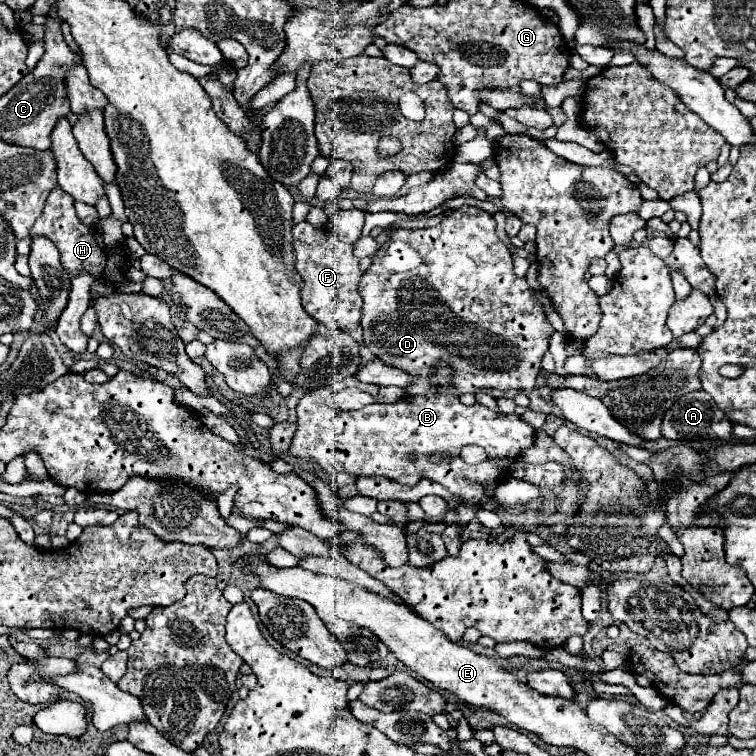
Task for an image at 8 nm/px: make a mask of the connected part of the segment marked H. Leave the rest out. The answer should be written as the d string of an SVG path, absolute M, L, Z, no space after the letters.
M55 187L49 193L47 203L43 207L43 213L39 215L39 219L31 227L31 237L47 237L47 239L51 239L59 249L61 267L69 275L77 275L79 271L87 271L97 279L105 277L105 279L109 279L113 283L127 283L127 277L125 277L123 269L125 269L129 257L123 245L106 245L103 243L103 238L99 231L96 231L93 227L83 225L79 221L77 213L75 213L73 197L69 193L65 193L61 187Z

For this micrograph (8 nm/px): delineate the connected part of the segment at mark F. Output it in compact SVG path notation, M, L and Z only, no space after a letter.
M301 221L293 227L293 253L295 253L295 271L303 279L301 303L303 309L319 323L329 329L353 331L359 327L361 319L361 295L357 285L361 281L359 259L353 255L353 245L343 243L337 235L331 235L327 229L319 229Z

